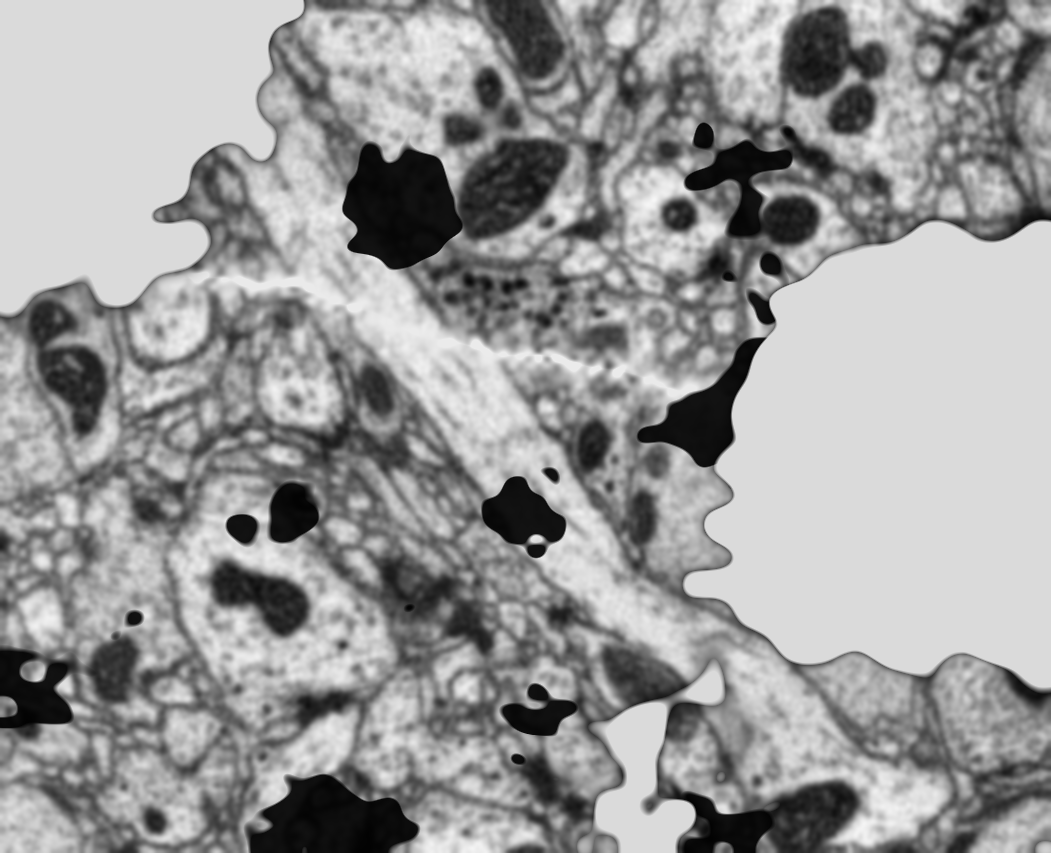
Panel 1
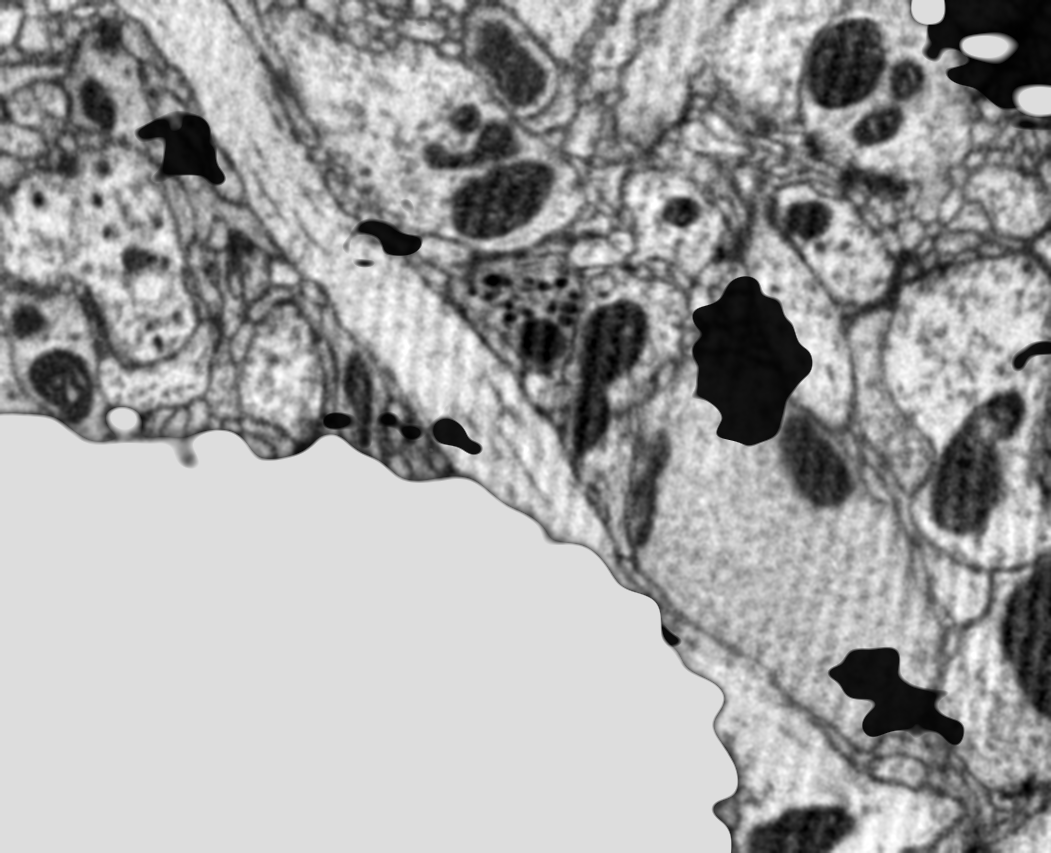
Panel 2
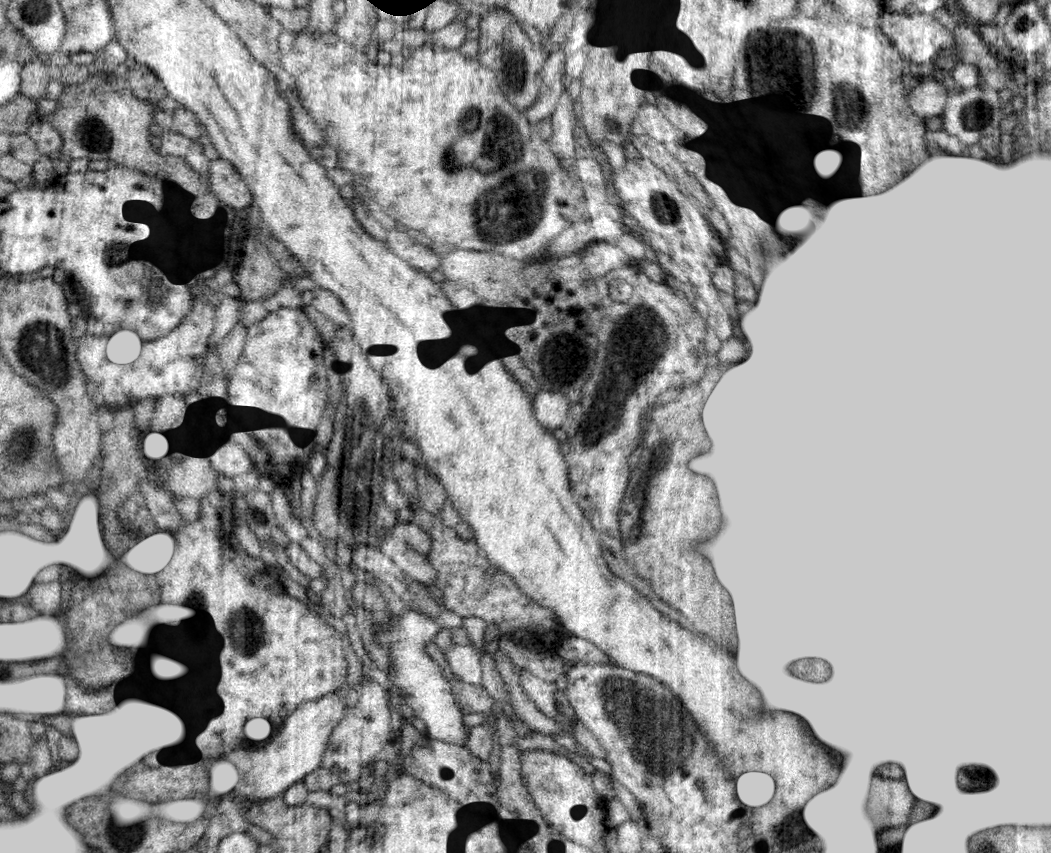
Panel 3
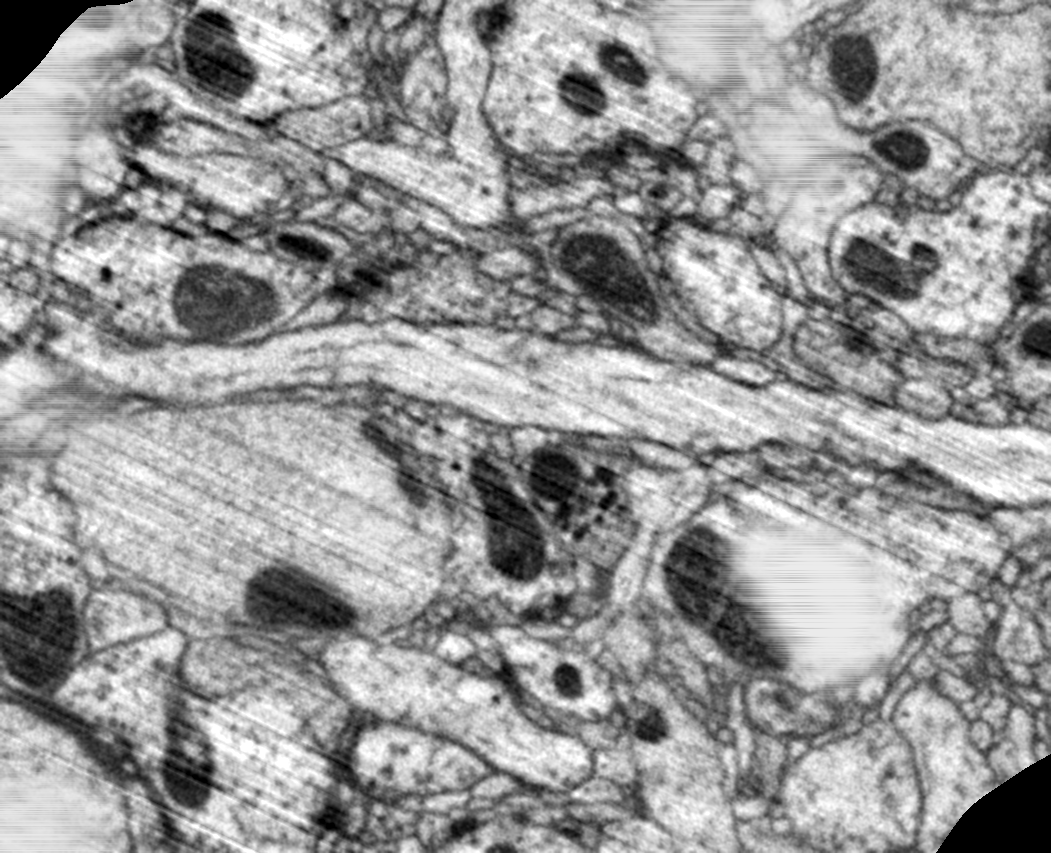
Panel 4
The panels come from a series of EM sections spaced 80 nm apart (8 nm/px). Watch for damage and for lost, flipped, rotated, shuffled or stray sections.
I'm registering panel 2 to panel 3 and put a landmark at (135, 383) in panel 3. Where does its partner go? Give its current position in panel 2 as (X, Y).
(151, 400)

